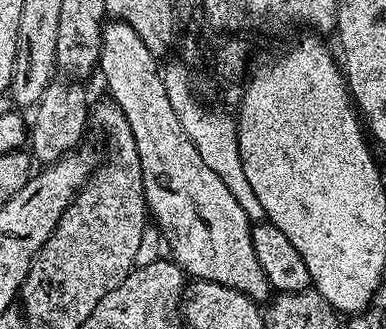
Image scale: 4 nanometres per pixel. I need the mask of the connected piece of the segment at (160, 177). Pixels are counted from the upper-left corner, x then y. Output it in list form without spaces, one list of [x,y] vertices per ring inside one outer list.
[[[111,20],[103,27],[103,43],[97,70],[98,73],[103,73],[103,78],[107,81],[110,99],[116,102],[121,112],[125,112],[125,120],[129,120],[129,128],[133,128],[137,156],[141,156],[147,208],[154,225],[165,239],[166,249],[171,249],[170,257],[190,277],[192,274],[192,279],[231,286],[234,290],[248,294],[254,302],[266,303],[272,289],[265,272],[261,270],[257,252],[253,252],[253,223],[247,217],[245,208],[241,208],[241,204],[237,204],[237,199],[229,193],[229,188],[225,188],[221,176],[216,176],[205,164],[205,160],[201,160],[197,148],[193,148],[193,140],[185,136],[185,128],[181,128],[181,120],[177,120],[177,112],[173,112],[169,104],[169,92],[165,92],[160,59],[149,52],[149,48],[129,24]]]

